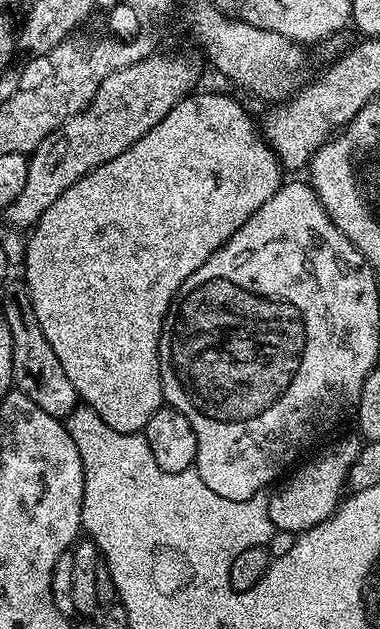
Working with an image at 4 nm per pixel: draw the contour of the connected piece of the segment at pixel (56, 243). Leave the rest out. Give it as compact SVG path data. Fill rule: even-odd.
M190 93L188 98L175 104L175 108L171 108L171 112L167 112L167 116L163 116L163 120L159 120L151 132L131 144L127 152L115 156L115 160L107 160L107 164L95 167L90 174L84 174L75 184L71 184L71 188L67 188L63 196L59 196L59 200L55 200L55 204L43 212L25 243L23 269L25 282L29 285L29 302L37 317L36 329L41 330L43 336L47 336L47 344L55 348L55 356L59 356L59 364L63 364L67 380L75 384L78 399L90 406L108 426L124 434L144 431L147 420L151 420L153 413L163 405L159 368L161 325L165 322L171 300L179 292L183 280L198 270L232 234L239 232L249 217L259 212L259 208L263 208L263 204L267 204L267 200L271 200L271 196L275 196L275 192L283 185L281 163L259 133L258 127L253 127L252 116L235 99L228 98L225 94L197 93Z

